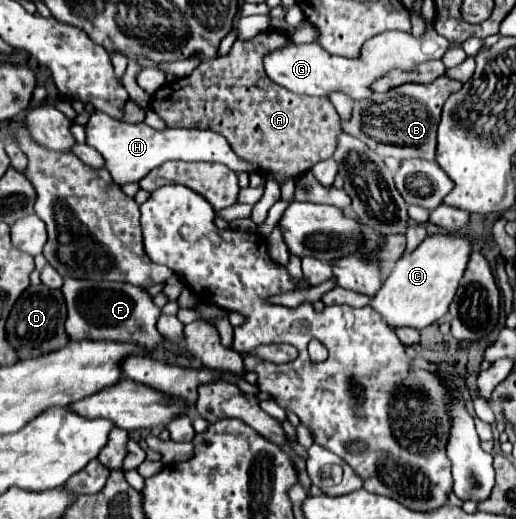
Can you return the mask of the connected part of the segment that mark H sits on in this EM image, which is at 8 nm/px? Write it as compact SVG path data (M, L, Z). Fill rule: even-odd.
M93 113L85 125L87 145L101 153L105 159L105 169L111 173L113 181L123 187L127 183L141 181L151 169L163 165L171 159L181 161L207 161L207 163L223 163L235 173L253 173L255 165L239 159L229 143L211 129L183 129L183 127L165 127L161 131L145 125L145 123L123 123L113 121L105 113Z

